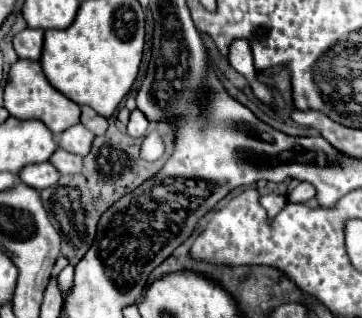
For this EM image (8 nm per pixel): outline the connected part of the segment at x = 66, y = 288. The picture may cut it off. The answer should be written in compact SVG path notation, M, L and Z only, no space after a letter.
M69 264L69 266L65 266L65 268L61 270L61 274L57 276L57 280L59 280L59 290L61 290L63 296L69 296L71 288L73 288L73 270L75 270L75 268Z

